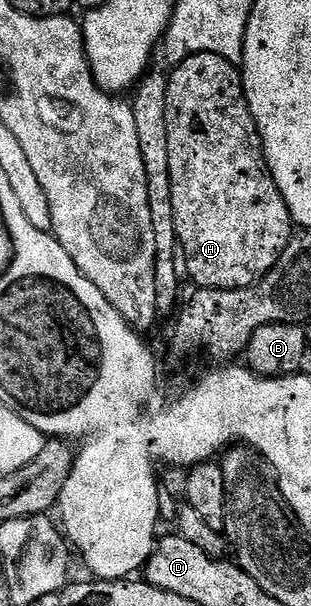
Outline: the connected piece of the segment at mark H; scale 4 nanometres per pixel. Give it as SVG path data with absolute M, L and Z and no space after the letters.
M199 52L175 65L168 76L166 90L166 134L170 142L176 238L187 279L189 276L196 288L218 290L245 288L258 282L275 266L282 250L293 240L294 221L268 171L264 144L246 102L241 69L209 52Z

